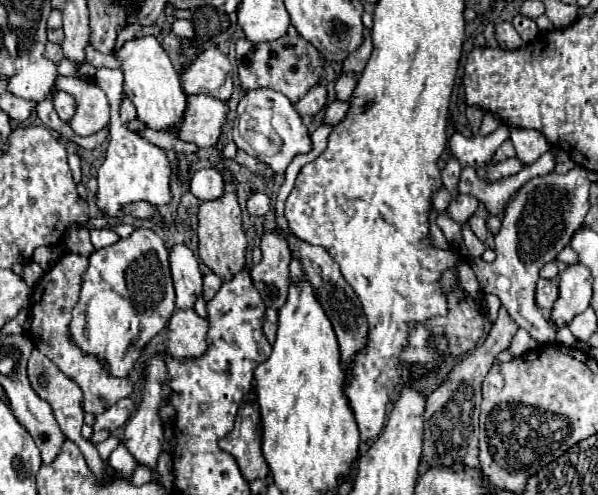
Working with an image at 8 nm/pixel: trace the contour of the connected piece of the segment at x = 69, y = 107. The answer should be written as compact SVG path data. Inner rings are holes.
M57 91L53 97L53 107L63 121L71 121L71 113L75 113L75 101L71 101L71 97L67 97L67 93Z

